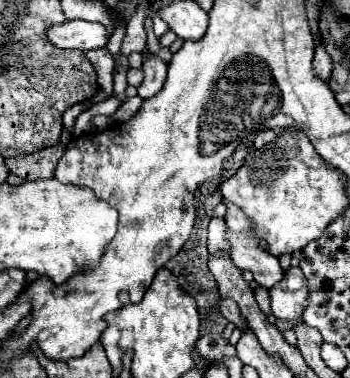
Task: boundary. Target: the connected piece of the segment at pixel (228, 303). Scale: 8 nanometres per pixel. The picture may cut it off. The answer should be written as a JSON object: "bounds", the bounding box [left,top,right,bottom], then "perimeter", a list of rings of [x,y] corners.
{"bounds":[217,299,247,331],"perimeter":[[[219,299],[219,303],[217,303],[217,309],[219,309],[219,313],[221,313],[221,315],[223,315],[227,321],[235,323],[235,327],[237,327],[237,329],[241,329],[241,331],[247,331],[245,317],[243,317],[241,309],[237,307],[237,303],[235,303],[233,299]]]}

